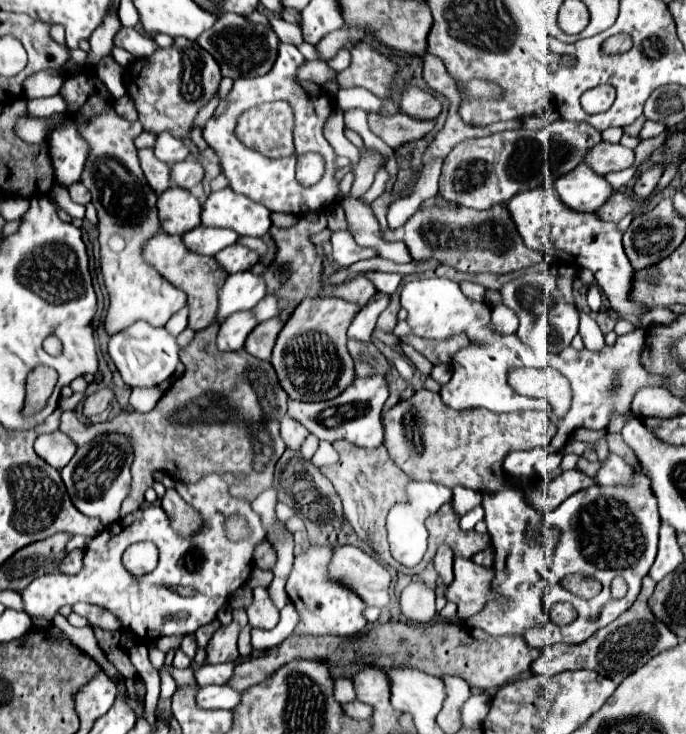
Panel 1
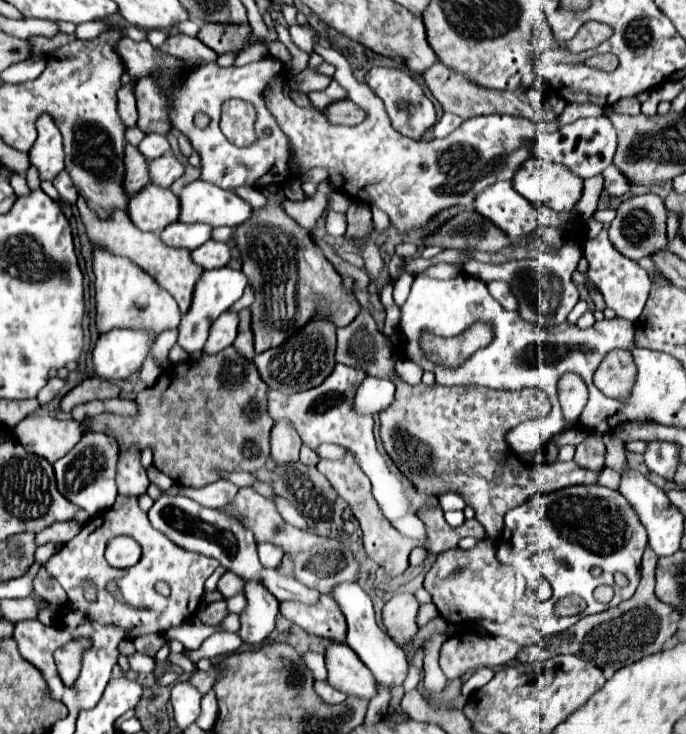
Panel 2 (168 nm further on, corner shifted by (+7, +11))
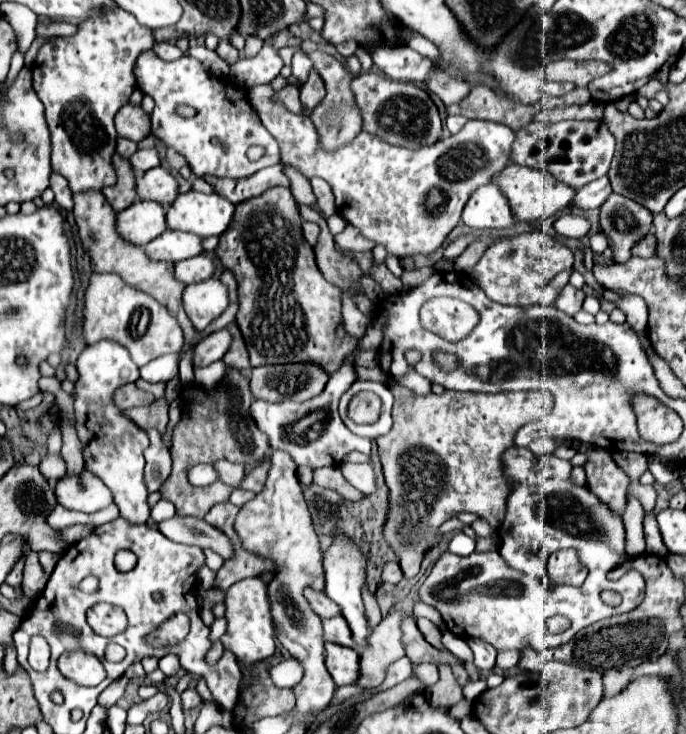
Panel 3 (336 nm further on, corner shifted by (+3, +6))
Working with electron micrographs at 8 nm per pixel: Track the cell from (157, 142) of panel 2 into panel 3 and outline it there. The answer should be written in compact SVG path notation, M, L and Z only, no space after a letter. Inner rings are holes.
M141 149L141 151L133 153L133 157L129 157L129 163L131 163L135 175L141 175L147 169L153 169L159 165L159 155L155 149Z

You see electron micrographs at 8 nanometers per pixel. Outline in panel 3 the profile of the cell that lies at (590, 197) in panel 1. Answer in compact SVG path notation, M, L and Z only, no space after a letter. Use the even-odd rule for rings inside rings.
M515 163L505 165L505 169L497 173L497 179L493 179L491 183L497 185L501 193L505 193L509 207L513 209L513 217L517 217L517 221L539 221L539 219L553 217L557 211L569 207L575 195L575 189L571 189L569 185L563 185L561 181L555 181L551 175L539 169L521 167Z

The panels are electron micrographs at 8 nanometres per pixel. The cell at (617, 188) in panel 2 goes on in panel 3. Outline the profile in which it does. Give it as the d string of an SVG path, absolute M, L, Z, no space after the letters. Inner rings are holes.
M601 177L581 189L575 191L573 205L579 209L597 209L601 207L601 201L605 201L611 195L611 185L607 177Z

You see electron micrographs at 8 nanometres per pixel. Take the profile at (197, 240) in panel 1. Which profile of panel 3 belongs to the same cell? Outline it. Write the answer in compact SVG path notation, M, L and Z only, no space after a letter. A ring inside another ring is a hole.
M165 231L145 245L147 257L151 257L153 261L169 261L169 263L195 257L201 251L203 251L201 237L183 231Z

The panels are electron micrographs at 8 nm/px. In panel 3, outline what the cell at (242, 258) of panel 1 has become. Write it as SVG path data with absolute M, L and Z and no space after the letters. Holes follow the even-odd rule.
M205 253L175 263L175 277L177 277L177 281L181 281L185 285L205 281L213 275L213 271L215 271L215 263Z

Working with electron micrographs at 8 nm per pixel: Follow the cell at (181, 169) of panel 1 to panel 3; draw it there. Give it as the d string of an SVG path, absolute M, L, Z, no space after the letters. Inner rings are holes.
M153 167L135 179L135 191L141 201L159 201L169 207L177 197L177 181L167 169Z

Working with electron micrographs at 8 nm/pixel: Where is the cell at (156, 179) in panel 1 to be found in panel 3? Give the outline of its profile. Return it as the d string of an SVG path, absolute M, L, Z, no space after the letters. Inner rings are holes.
M117 153L113 155L113 167L115 167L115 173L117 173L117 185L111 185L109 189L103 189L101 193L105 195L109 205L113 205L113 211L119 213L137 199L135 173L133 173L129 161L119 157Z

